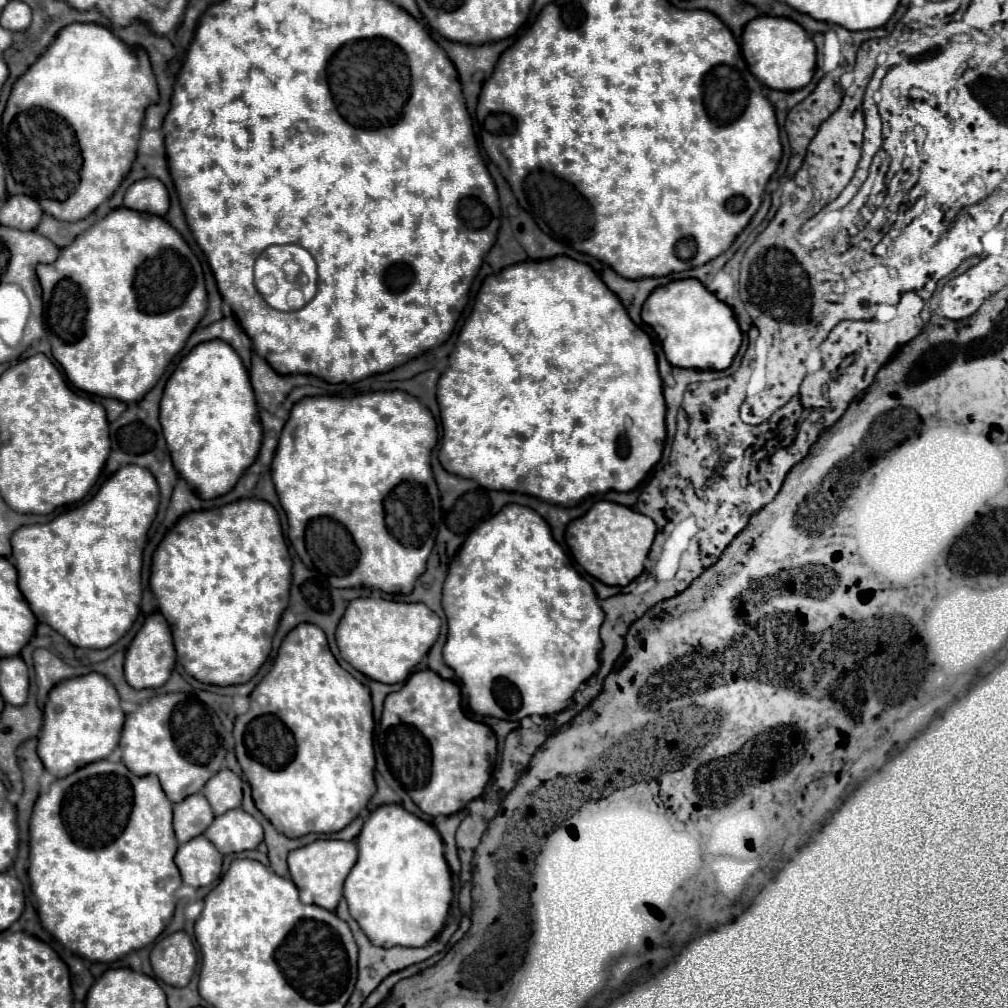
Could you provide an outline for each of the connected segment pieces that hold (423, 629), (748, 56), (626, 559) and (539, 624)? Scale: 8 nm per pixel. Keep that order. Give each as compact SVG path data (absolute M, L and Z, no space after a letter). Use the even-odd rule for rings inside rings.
M358 597L348 603L338 623L336 643L342 659L348 661L360 673L380 683L402 683L420 663L420 659L428 653L438 635L440 635L440 617L434 611L430 611L424 603L402 603L402 601L388 601L382 597Z
M760 15L748 21L742 33L742 55L758 81L780 91L802 89L810 83L816 67L816 47L810 33L788 17Z
M598 501L586 515L568 523L564 539L576 563L588 575L596 577L606 585L624 587L642 573L644 559L648 557L654 535L656 523L650 517L612 501Z
M506 505L468 534L450 563L442 607L448 626L444 661L460 677L470 709L480 715L520 721L526 715L564 711L576 687L598 667L596 655L602 647L598 629L604 621L598 597L552 539L548 523L530 507Z

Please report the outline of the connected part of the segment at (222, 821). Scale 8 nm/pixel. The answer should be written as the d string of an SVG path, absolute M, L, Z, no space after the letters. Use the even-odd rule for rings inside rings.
M232 809L224 815L214 817L212 825L204 831L204 837L222 853L242 853L248 849L256 849L262 841L260 823L248 815L244 809Z

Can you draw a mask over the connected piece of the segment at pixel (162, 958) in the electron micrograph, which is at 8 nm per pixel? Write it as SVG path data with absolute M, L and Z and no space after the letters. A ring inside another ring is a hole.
M184 931L158 941L150 951L154 976L172 987L186 987L196 967L196 947Z

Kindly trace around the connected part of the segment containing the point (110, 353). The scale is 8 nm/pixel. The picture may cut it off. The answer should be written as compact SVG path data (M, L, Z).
M118 207L118 209L110 211L104 219L96 221L90 229L80 233L66 249L60 251L60 255L54 263L36 267L36 275L38 275L40 287L42 287L44 327L46 327L50 345L52 345L52 355L62 365L68 381L86 393L112 397L112 399L118 399L124 403L140 401L158 383L158 379L162 377L162 373L168 367L168 363L172 361L172 357L184 347L192 329L206 313L206 287L204 287L202 267L200 267L200 261L196 259L196 255L192 253L192 249L188 247L188 243L182 239L182 235L164 217L144 215L140 211L128 211L126 207Z

